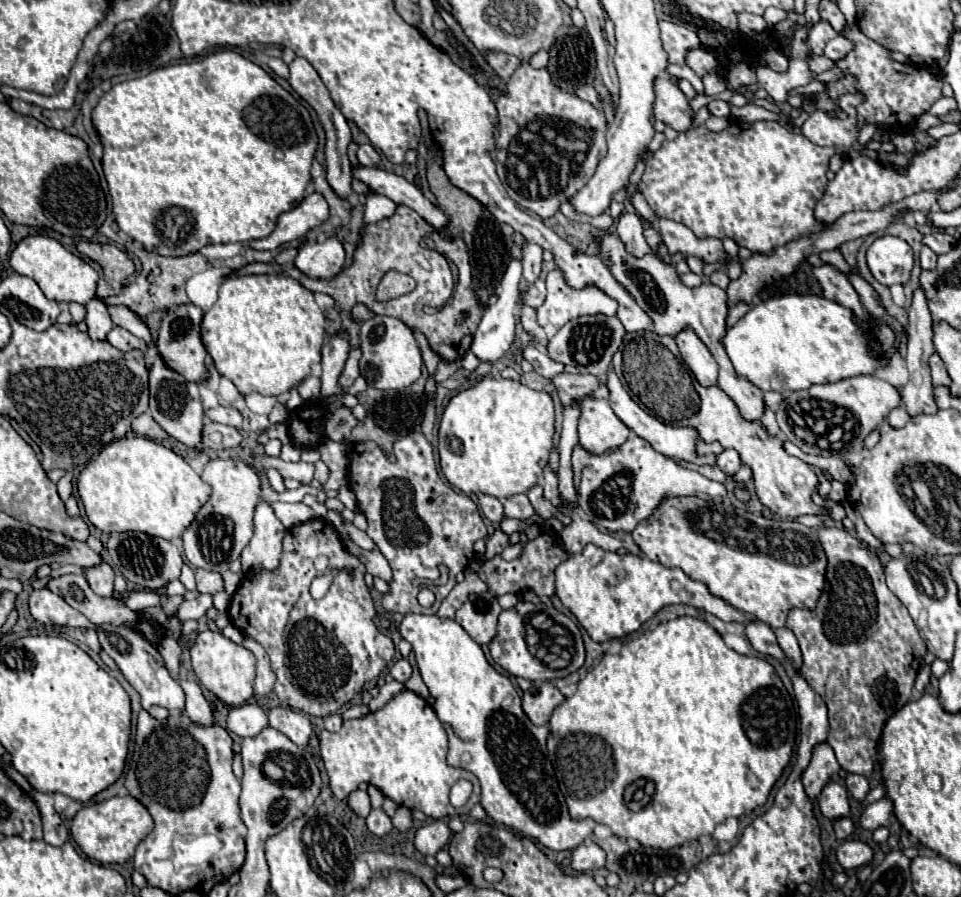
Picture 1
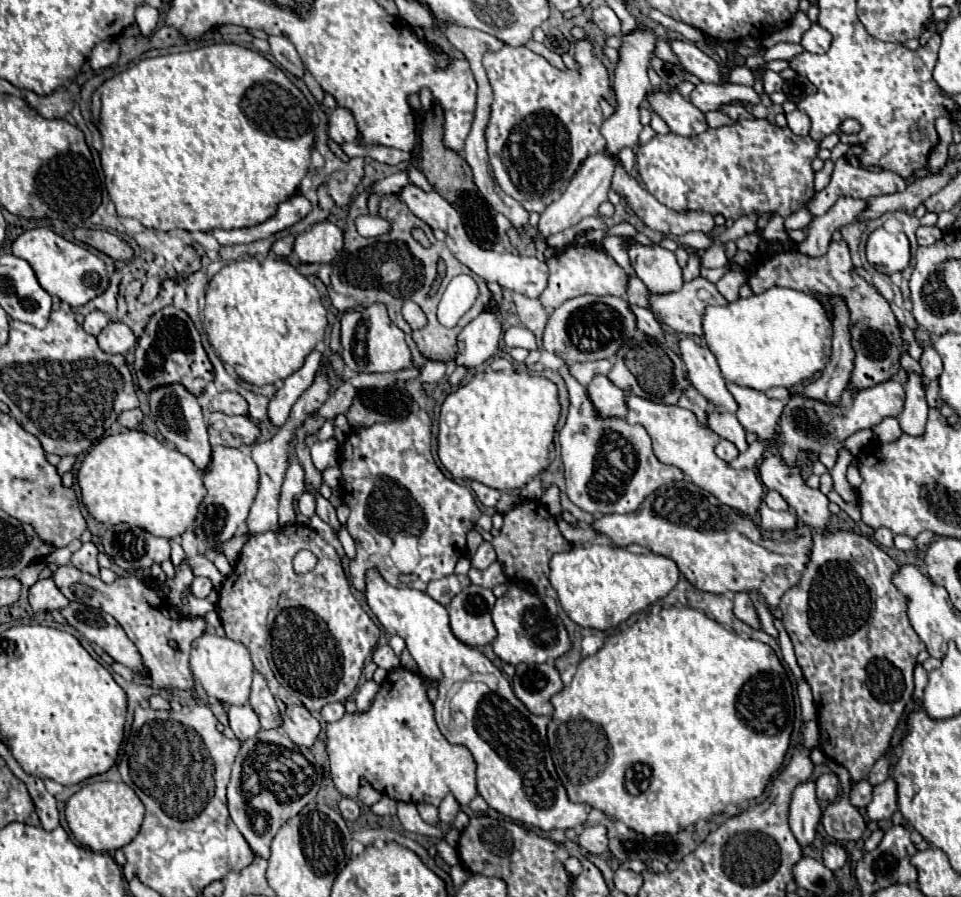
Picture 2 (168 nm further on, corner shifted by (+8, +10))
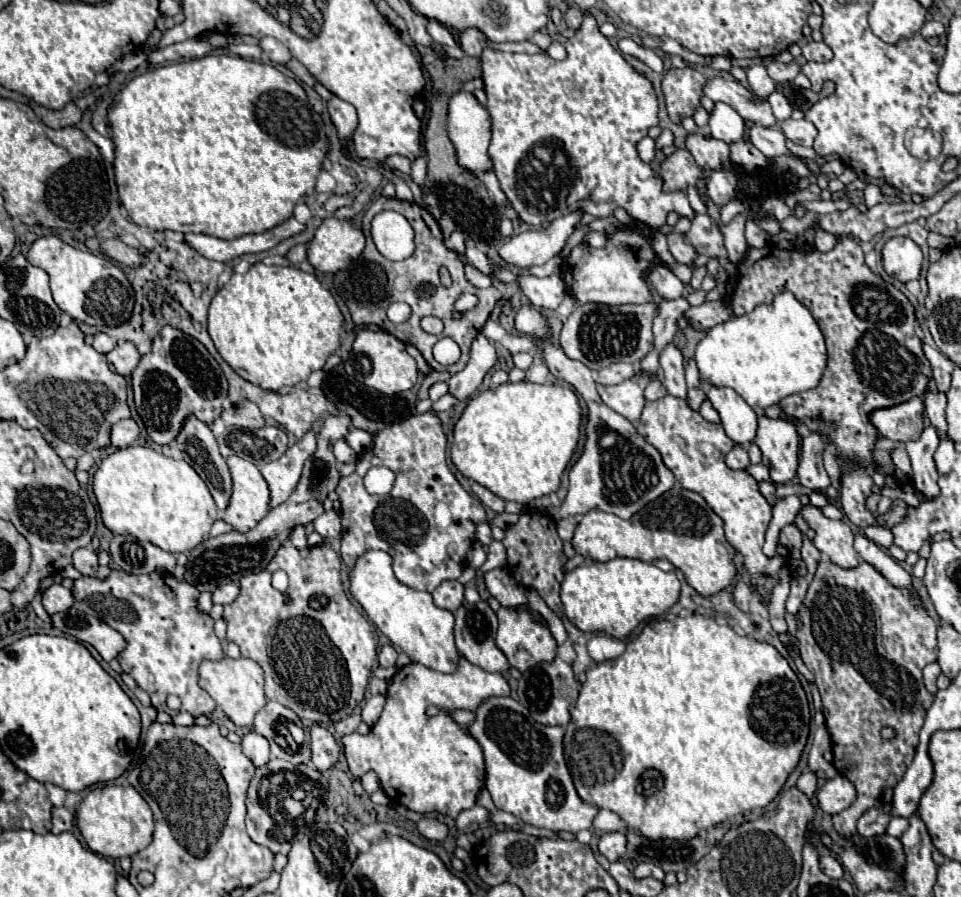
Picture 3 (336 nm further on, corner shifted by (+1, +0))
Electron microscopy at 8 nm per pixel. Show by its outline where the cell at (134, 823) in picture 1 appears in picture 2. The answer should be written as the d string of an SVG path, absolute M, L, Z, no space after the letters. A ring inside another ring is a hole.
M93 782L75 792L65 806L65 818L75 840L93 852L115 852L129 844L143 822L145 808L125 782Z

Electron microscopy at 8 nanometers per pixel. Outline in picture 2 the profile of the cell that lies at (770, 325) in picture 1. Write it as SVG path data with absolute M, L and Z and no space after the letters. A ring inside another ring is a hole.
M769 288L763 294L753 294L749 298L739 298L727 306L709 306L703 318L703 332L709 350L715 354L725 380L735 382L753 390L769 390L773 386L795 386L803 380L811 380L819 374L831 358L831 338L833 326L825 306L811 294L789 290L789 288Z

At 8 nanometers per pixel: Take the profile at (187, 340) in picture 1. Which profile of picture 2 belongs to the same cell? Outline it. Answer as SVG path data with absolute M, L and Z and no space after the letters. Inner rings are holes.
M165 306L163 310L155 312L137 342L135 350L135 370L137 382L143 392L151 392L155 386L181 382L191 394L199 394L207 382L213 380L213 366L201 346L201 336L183 310L175 306Z

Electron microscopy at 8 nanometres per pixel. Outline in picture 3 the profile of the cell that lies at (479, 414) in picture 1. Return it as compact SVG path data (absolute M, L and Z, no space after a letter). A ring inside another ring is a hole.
M506 382L496 388L480 392L472 398L454 426L452 462L470 480L482 484L502 500L530 504L550 492L556 492L560 478L574 456L580 440L582 408L578 396L558 384L532 384L532 382Z

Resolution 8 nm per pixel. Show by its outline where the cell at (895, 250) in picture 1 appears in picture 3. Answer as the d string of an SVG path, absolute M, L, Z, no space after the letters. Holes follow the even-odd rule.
M892 238L882 250L884 270L900 282L918 280L922 270L922 250L910 238Z

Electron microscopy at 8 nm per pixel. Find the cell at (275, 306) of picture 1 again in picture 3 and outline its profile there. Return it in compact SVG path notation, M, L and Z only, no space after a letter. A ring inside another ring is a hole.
M262 262L254 264L246 274L234 274L216 292L208 310L208 332L220 356L244 380L272 392L278 392L284 386L296 386L312 372L320 370L328 356L340 346L338 332L342 324L344 316L334 296L314 274L302 272L294 266L266 266Z

